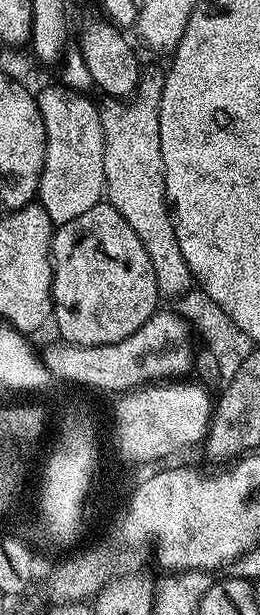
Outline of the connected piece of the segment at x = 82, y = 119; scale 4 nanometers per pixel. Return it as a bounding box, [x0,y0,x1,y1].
[36,82,105,225]

